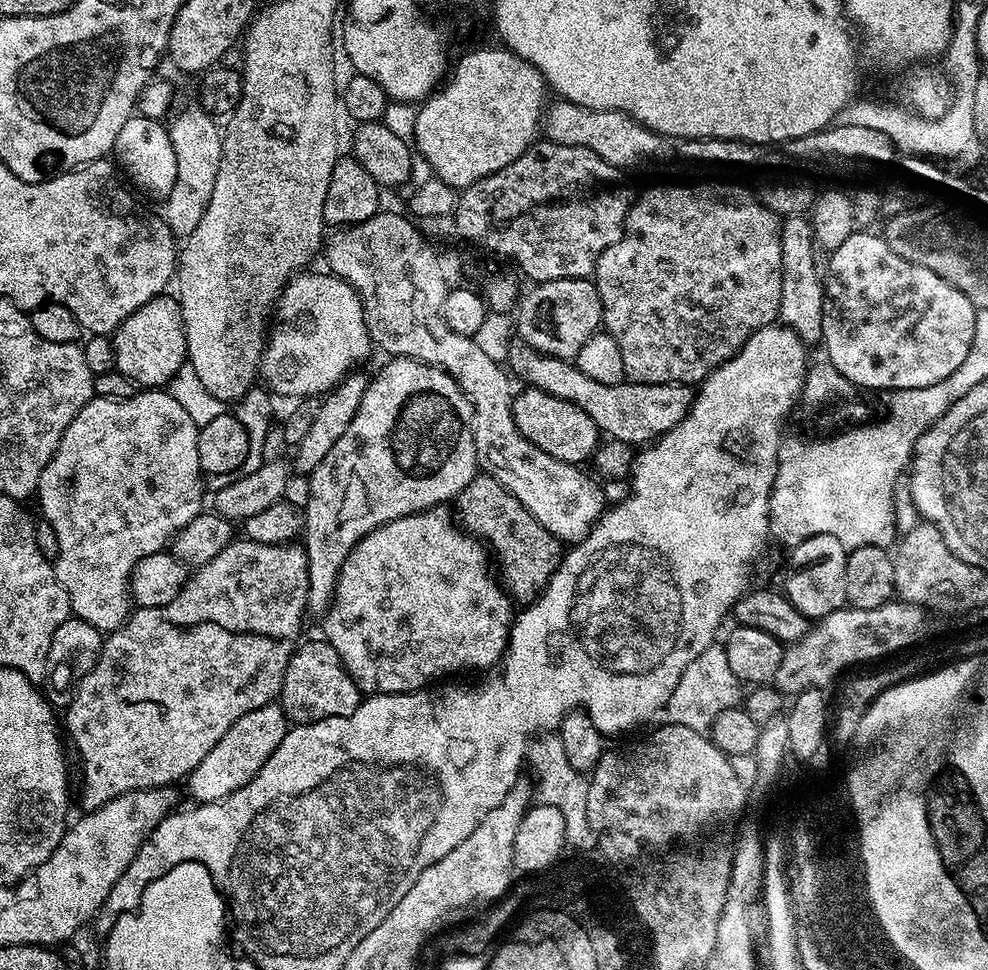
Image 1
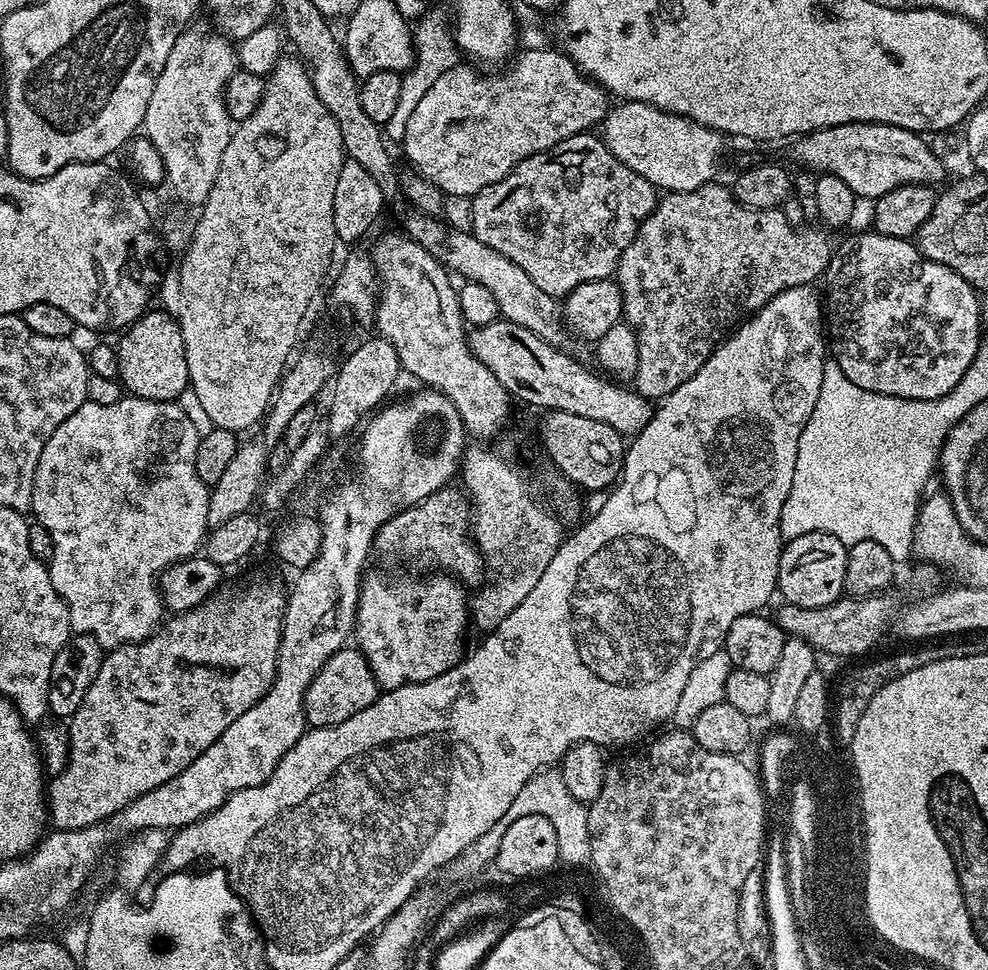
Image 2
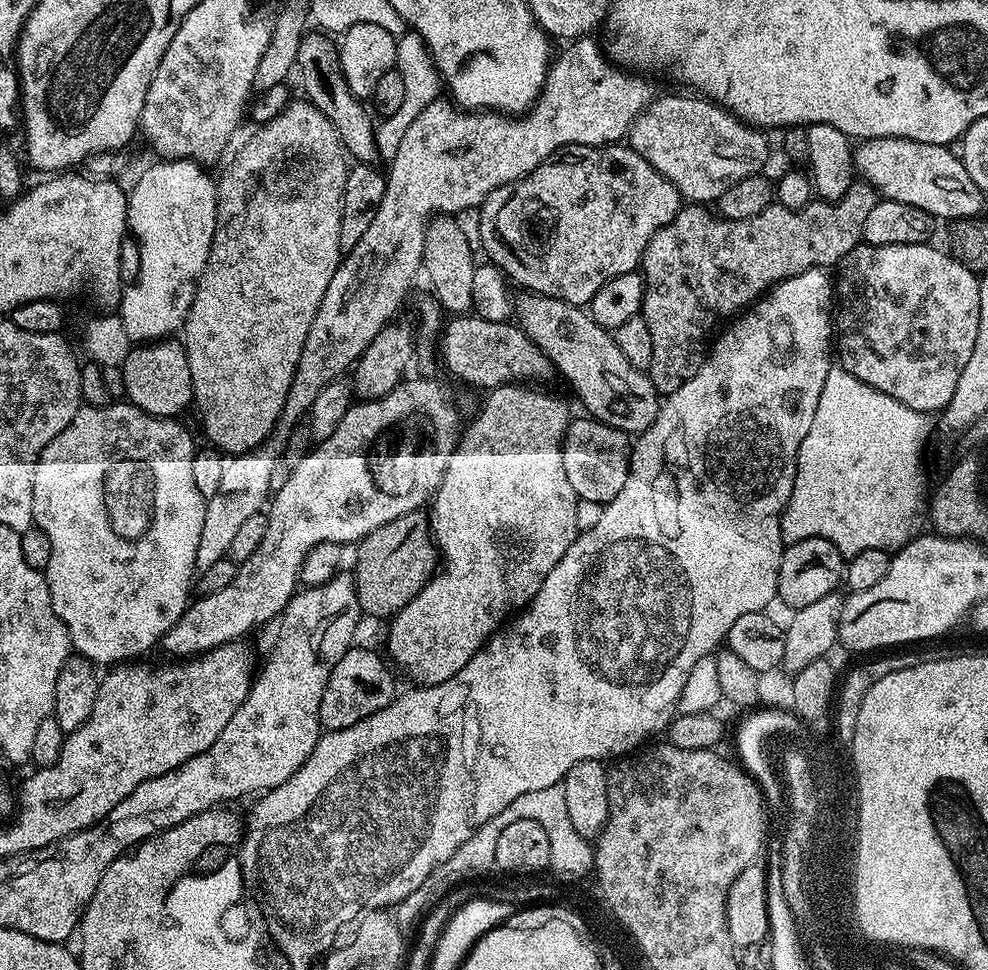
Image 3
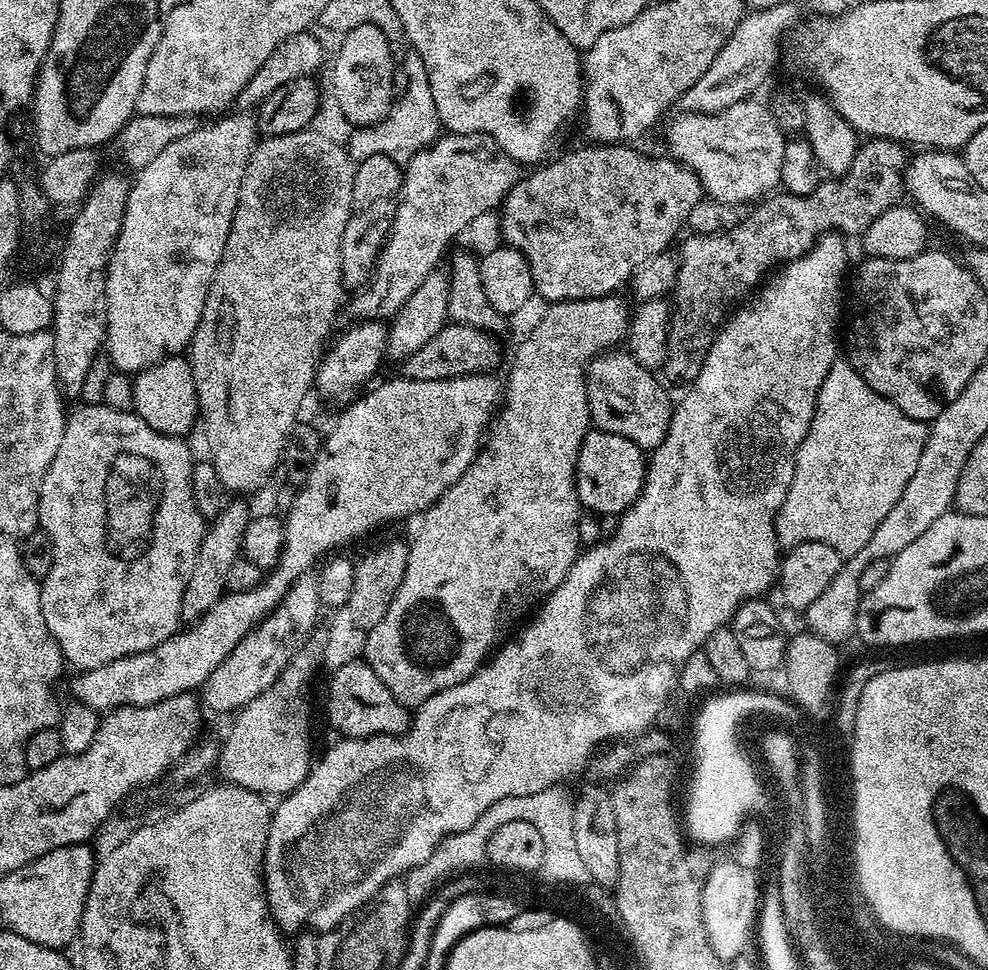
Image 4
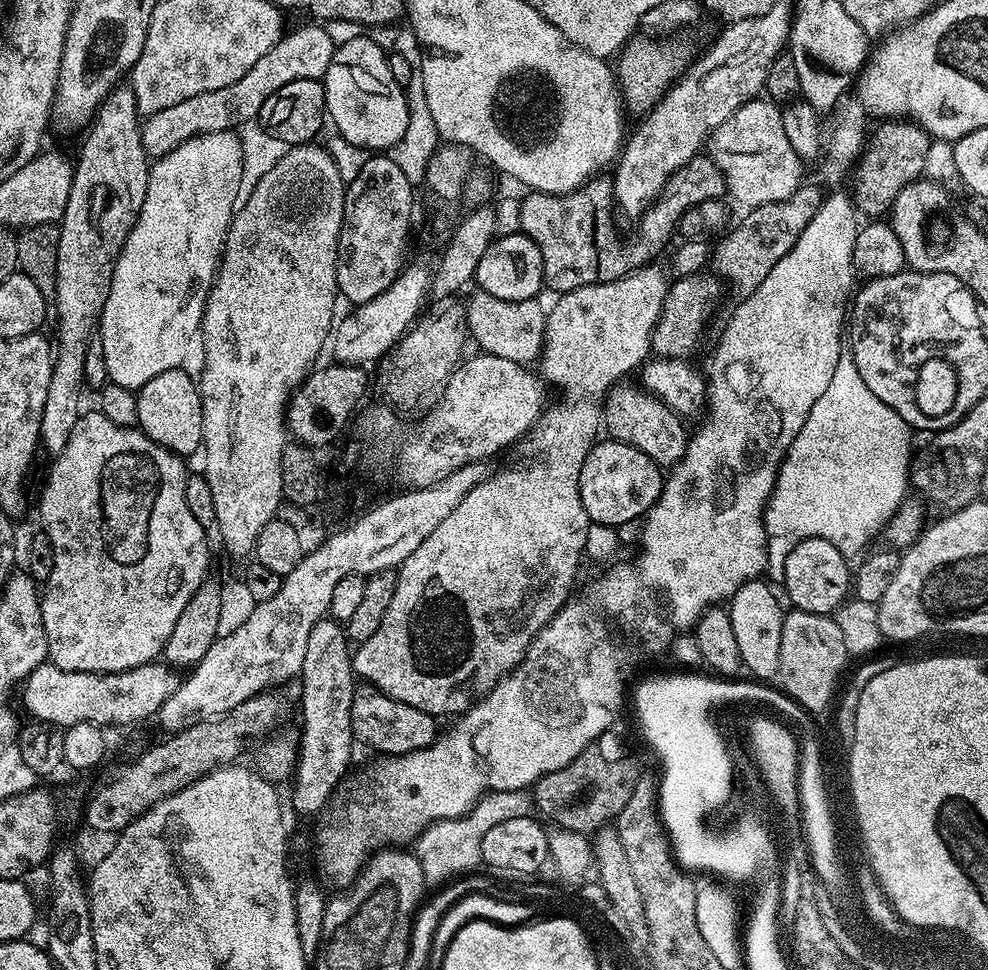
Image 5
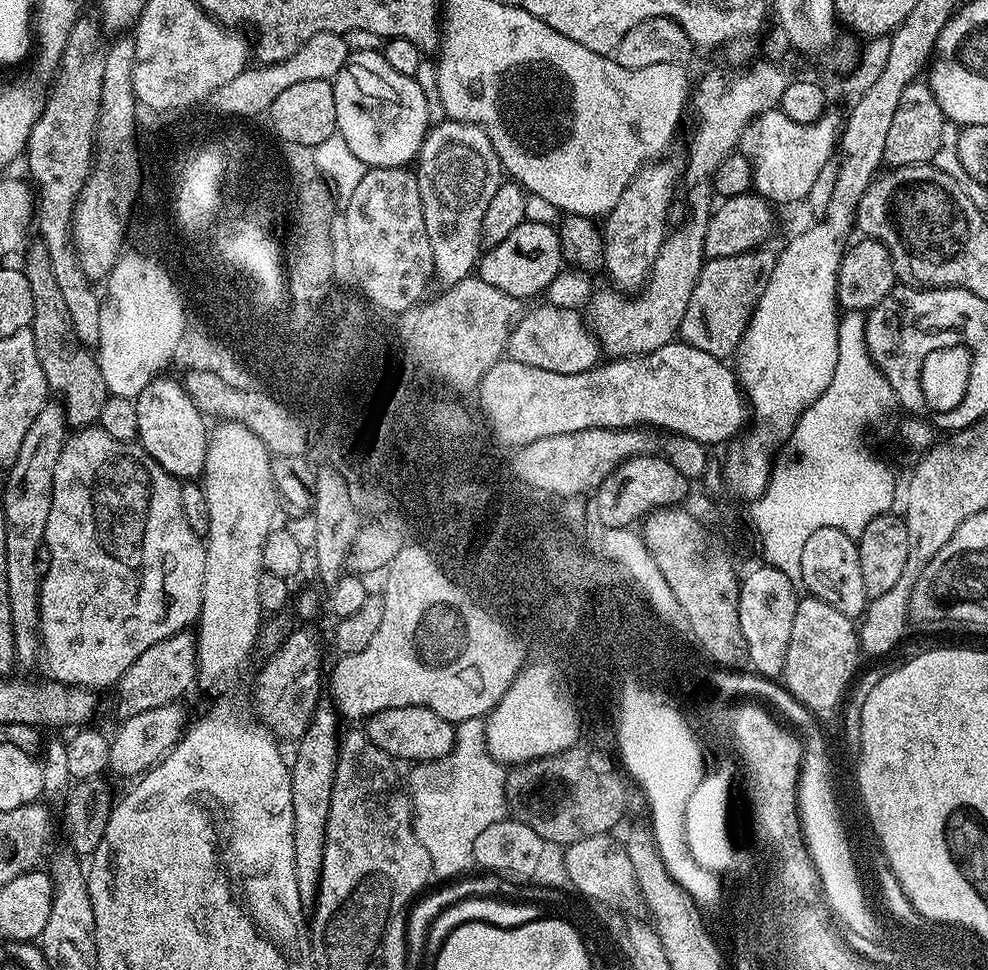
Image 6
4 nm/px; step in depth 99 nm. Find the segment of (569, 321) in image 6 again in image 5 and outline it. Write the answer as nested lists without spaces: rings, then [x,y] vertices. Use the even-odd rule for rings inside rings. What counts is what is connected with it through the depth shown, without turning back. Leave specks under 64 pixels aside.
[[[479,290],[473,293],[466,300],[466,328],[471,339],[472,336],[476,339],[476,344],[480,347],[477,349],[490,356],[510,358],[510,362],[535,365],[544,351],[545,305],[540,305],[539,299],[510,302]]]

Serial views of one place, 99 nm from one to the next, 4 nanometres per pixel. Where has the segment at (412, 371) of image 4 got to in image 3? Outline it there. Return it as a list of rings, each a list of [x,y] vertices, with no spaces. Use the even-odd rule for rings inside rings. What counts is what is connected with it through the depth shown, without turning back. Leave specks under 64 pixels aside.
[[[456,314],[449,320],[452,321],[449,324],[447,321],[439,333],[438,345],[450,375],[483,390],[513,382],[544,382],[540,380],[553,375],[552,363],[524,329],[515,323],[508,320],[490,322],[475,314]]]

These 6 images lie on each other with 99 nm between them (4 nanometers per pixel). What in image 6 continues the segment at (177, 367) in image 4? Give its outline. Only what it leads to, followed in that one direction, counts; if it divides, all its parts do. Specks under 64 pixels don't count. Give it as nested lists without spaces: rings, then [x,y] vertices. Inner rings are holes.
[[[161,374],[150,381],[146,390],[136,396],[138,410],[138,443],[166,470],[177,478],[196,478],[203,473],[208,445],[209,425],[204,425],[206,416],[200,412],[179,379],[171,380]]]

